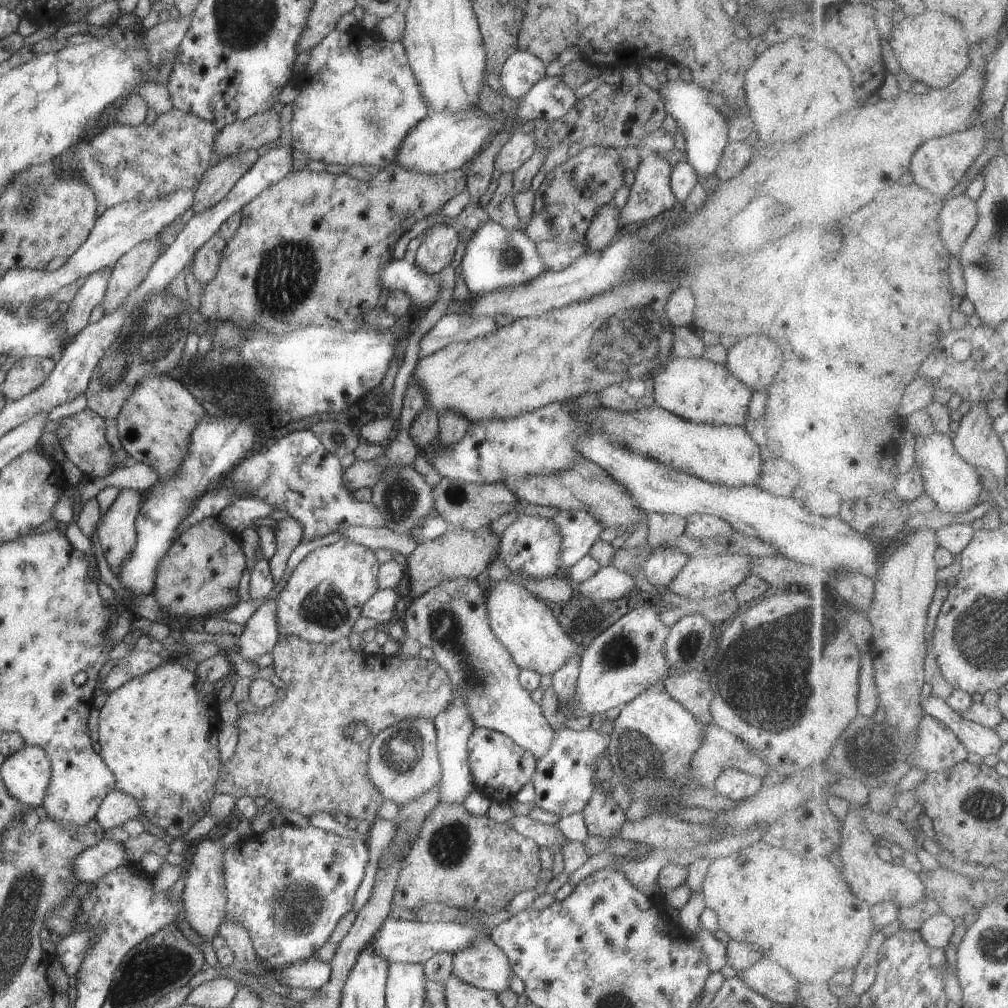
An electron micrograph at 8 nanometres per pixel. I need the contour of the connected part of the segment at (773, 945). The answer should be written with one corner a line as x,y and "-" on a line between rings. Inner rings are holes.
759,841
732,856
714,860
700,891
705,898
705,908
717,914
718,929
726,932
730,939
760,950
764,958
783,966
800,983
830,983
838,973
856,969
878,937
873,904
858,898
836,858
804,860
792,851
-
830,904
840,906
838,910
828,910

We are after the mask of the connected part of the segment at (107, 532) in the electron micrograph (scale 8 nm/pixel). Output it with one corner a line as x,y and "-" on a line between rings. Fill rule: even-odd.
130,489
119,491
97,529
104,558
116,575
134,550
137,540
135,520
142,502
139,492

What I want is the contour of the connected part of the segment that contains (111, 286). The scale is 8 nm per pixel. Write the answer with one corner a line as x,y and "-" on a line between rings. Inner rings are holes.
159,240
142,241
134,246
112,268
108,279
106,294
102,299
104,313
113,313
120,308
129,295
143,279
160,254

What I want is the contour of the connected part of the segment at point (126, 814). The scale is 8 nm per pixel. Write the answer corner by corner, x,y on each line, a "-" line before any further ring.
114,790
100,803
95,819
104,830
108,830
136,819
139,814
143,813
134,797

